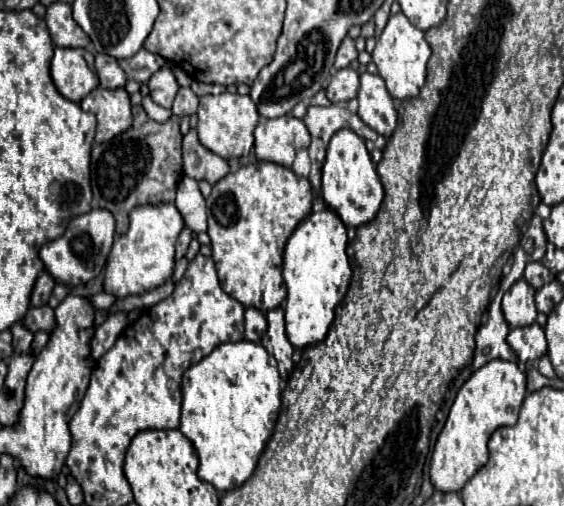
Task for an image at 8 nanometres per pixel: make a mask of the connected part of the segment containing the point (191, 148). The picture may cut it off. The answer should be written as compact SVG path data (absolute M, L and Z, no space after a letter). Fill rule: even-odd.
M189 130L183 136L183 174L195 180L207 180L209 184L219 182L229 172L227 160L219 158L211 150L207 150L199 138L197 130Z

